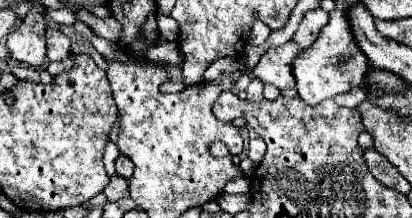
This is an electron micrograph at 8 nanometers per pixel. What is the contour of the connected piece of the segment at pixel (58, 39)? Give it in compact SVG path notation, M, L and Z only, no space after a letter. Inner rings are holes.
M46 29L46 41L48 41L48 59L50 61L62 61L70 55L70 39L60 29Z

